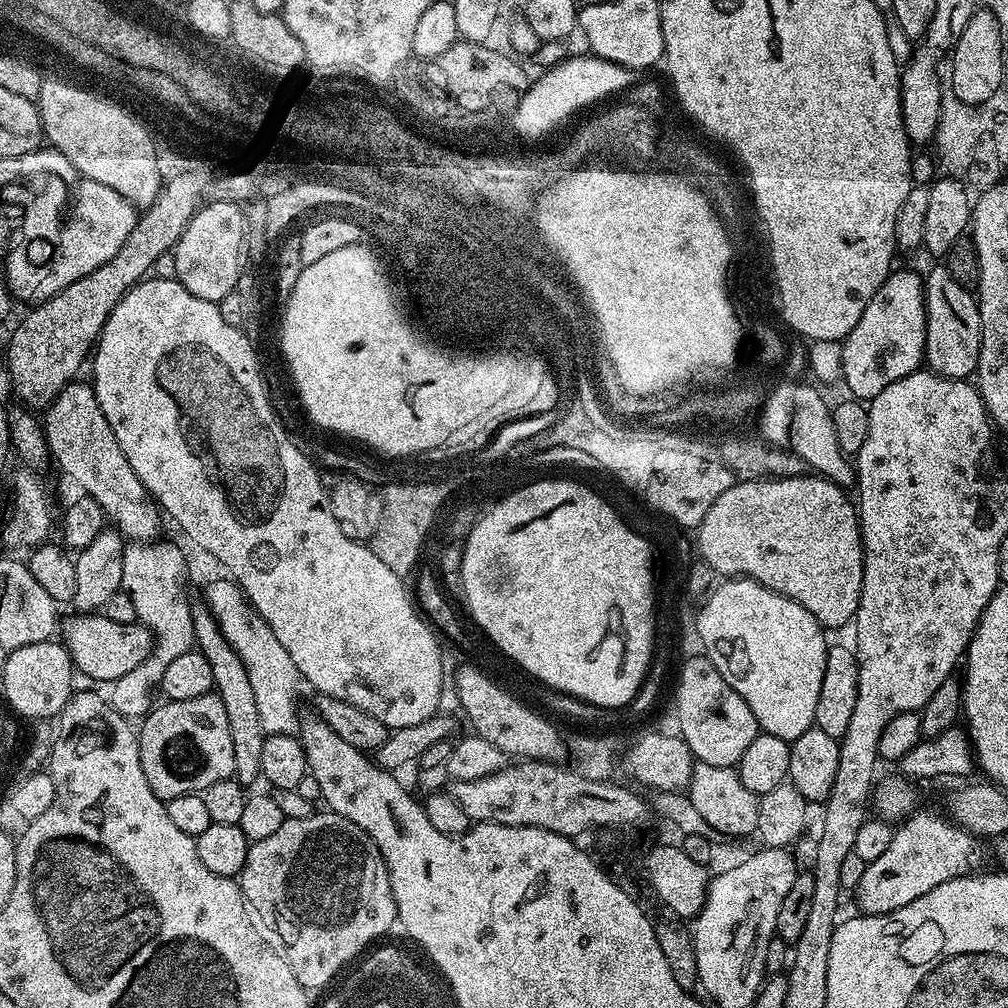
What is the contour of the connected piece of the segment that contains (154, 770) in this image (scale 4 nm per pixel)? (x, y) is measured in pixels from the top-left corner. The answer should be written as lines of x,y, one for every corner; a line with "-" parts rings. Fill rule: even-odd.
209,694
193,700
168,700
163,703
157,703
148,715
143,717
141,724
144,725
139,725
138,728
142,770
146,774
146,782
150,782
150,790
154,790
156,797
167,802
182,794
202,794
214,782
229,779
235,770
234,751
225,707
219,697

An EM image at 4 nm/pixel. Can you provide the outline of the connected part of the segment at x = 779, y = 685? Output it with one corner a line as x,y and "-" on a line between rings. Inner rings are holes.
728,578
717,583
701,603
696,632
704,643
703,655
708,657
718,674
722,674
728,685
744,699
746,706
750,706
757,725
767,735
791,742
815,725
818,694
822,690
829,645
824,644
825,633
821,625
803,606
779,592
763,588
754,580

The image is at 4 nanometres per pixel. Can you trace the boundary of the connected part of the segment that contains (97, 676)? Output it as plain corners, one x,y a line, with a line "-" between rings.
73,614
62,624
64,637
62,643
72,655
75,671
92,680
111,682
122,678
122,674
130,674
134,666
138,666
151,654
154,636
143,624
123,624
110,622
103,614

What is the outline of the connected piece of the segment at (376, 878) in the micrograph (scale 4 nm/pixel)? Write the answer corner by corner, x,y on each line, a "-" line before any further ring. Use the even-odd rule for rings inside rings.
313,811
301,820
285,819
270,838
255,841
238,877
258,934
282,953
290,970
294,970
294,978
309,990
330,983
337,975
336,980
341,975
340,968
346,967
367,944
375,945
375,940
397,923
390,874
378,846
354,822
334,811
323,811

